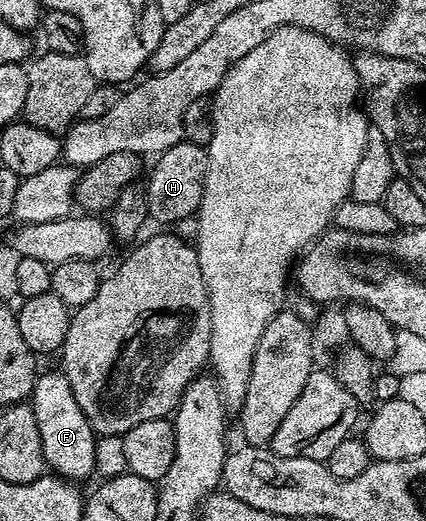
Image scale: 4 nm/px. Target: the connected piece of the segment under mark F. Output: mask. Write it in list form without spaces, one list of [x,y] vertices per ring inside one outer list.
[[[63,370],[37,374],[36,384],[32,387],[30,406],[37,419],[38,432],[42,441],[42,453],[45,464],[60,478],[69,481],[81,481],[96,470],[97,434],[93,431],[86,413],[82,413],[70,389],[70,381]]]

